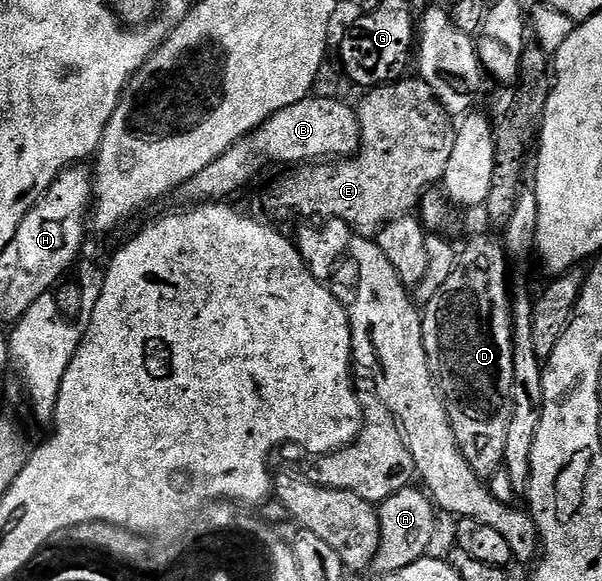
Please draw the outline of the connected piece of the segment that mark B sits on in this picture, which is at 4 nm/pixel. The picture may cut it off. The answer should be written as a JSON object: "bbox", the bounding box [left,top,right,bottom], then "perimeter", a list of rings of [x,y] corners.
{"bbox":[180,96,361,204],"perimeter":[[[310,96],[275,112],[253,132],[239,139],[219,160],[207,164],[199,176],[191,176],[181,187],[180,197],[190,198],[193,204],[210,200],[225,200],[236,190],[251,181],[264,166],[272,162],[293,162],[292,164],[316,164],[322,160],[340,160],[357,153],[361,147],[361,125],[356,109],[340,102],[337,98],[317,98]]]}

